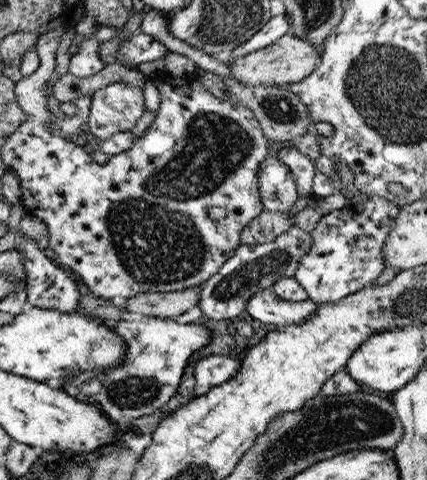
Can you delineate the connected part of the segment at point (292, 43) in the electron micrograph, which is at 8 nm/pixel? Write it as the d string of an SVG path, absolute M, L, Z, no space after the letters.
M288 33L270 46L233 59L228 67L233 75L232 78L245 86L292 85L309 76L317 68L322 56L323 50L315 49L313 43L307 43L307 39Z

